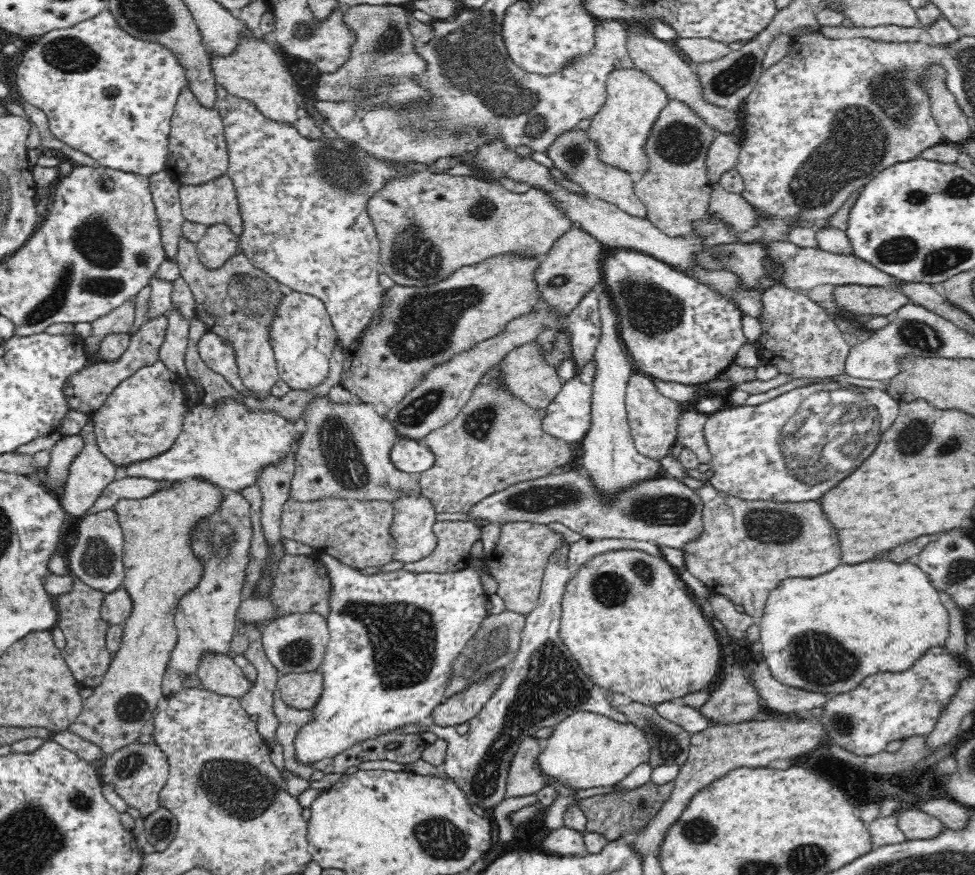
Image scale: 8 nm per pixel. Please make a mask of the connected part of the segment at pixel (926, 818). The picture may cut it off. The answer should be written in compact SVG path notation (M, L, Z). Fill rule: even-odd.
M920 809L896 812L897 825L908 839L930 838L944 827L942 821Z

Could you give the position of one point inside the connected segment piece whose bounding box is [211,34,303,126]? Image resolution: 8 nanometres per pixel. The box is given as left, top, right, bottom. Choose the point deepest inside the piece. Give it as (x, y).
(256, 72)

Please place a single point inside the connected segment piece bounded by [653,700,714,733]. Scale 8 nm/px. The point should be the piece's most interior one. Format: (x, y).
(692, 719)

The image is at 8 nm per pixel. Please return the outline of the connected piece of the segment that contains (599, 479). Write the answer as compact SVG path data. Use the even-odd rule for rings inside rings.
M599 287L601 316L601 336L595 348L596 376L592 384L592 427L588 435L579 443L581 455L580 468L559 470L532 480L526 480L506 488L503 492L486 498L472 508L472 516L491 520L492 523L528 522L538 524L562 524L584 537L592 539L629 538L646 540L658 547L685 547L686 542L702 532L702 501L694 490L684 486L670 476L657 477L660 462L640 455L634 447L629 428L626 408L626 390L630 376L636 372L631 356L623 345L619 333L619 321L609 294Z

